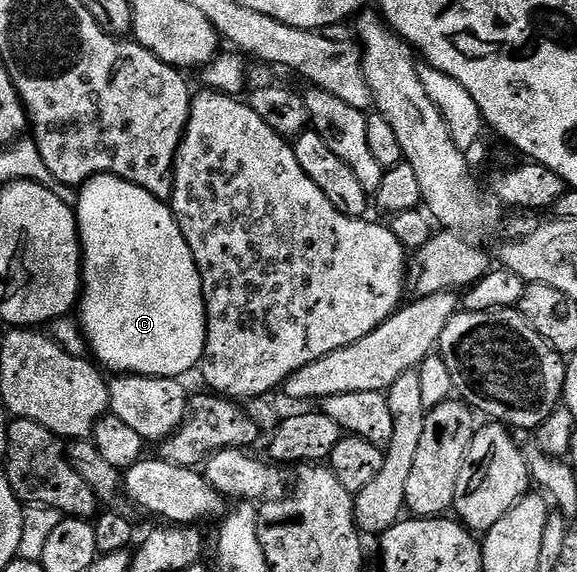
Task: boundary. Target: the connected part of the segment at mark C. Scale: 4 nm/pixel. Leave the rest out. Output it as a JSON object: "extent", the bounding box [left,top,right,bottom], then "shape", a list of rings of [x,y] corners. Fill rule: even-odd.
{"extent":[77,172,207,378],"shape":[[[104,172],[92,176],[86,184],[80,185],[77,197],[77,229],[81,239],[81,298],[79,301],[79,323],[85,331],[85,340],[96,363],[102,369],[110,368],[113,374],[132,374],[134,376],[152,376],[154,378],[185,378],[189,371],[200,365],[207,342],[207,318],[205,317],[205,299],[203,298],[203,282],[199,274],[199,266],[195,266],[195,254],[191,254],[191,246],[187,246],[187,238],[183,238],[183,230],[179,230],[179,222],[173,216],[172,207],[166,201],[155,198],[147,190],[135,186],[118,176]]]}

